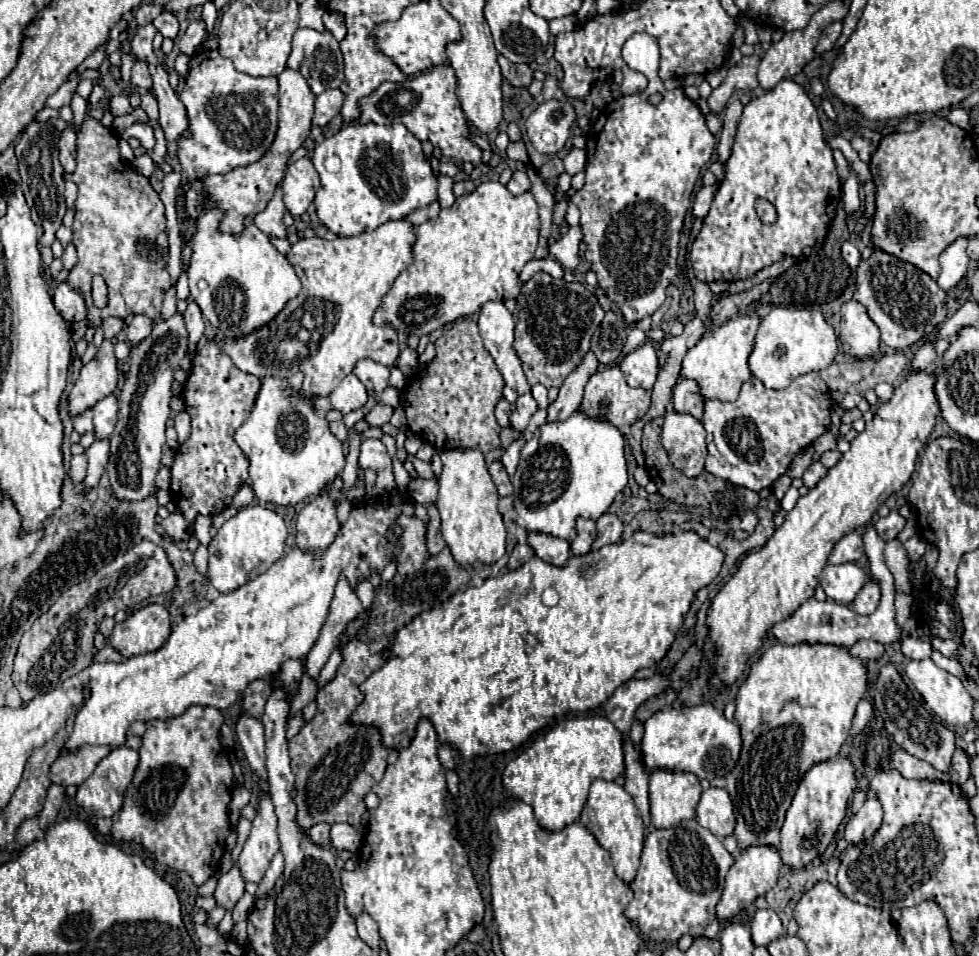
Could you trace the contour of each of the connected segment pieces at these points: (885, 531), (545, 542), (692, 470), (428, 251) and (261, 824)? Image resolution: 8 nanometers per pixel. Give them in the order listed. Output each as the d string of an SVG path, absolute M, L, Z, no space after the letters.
M890 511L890 515L884 517L884 519L878 519L874 527L876 527L878 535L880 535L884 541L890 541L890 539L896 539L896 535L902 531L904 523L906 523L906 521L904 521L904 517L900 517L898 511Z
M528 531L528 543L532 545L534 553L540 559L544 559L546 563L552 563L556 567L562 567L570 557L570 543L564 539L558 539L558 537L538 533L538 531L536 533Z
M668 411L662 425L662 445L678 471L688 477L702 473L706 459L706 431L700 419L688 413Z
M498 181L480 183L470 195L456 197L454 205L442 209L436 219L416 227L414 263L396 277L390 293L382 301L382 307L374 315L374 323L390 323L402 335L416 333L422 337L446 323L478 313L486 301L516 299L520 293L520 285L516 285L518 275L522 267L534 259L538 233L538 203L530 191L512 195L506 185Z
M262 797L258 805L258 815L252 821L252 831L238 857L238 867L244 879L258 883L264 877L278 849L280 849L280 841L276 833L274 807L272 807L270 797Z

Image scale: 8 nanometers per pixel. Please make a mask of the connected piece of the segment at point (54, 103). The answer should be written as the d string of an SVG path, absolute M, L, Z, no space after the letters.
M76 73L76 77L72 77L68 83L64 83L64 87L60 87L52 97L48 97L46 101L46 107L52 107L52 109L60 109L64 105L70 105L72 101L72 95L76 91L76 83L80 81L82 73Z

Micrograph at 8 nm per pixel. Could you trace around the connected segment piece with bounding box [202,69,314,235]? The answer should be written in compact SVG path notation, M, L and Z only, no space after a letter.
M284 69L278 75L278 83L280 83L278 131L276 131L276 139L272 141L270 149L262 155L262 159L258 159L252 165L236 167L228 173L220 173L220 175L206 175L202 179L206 199L214 201L216 209L224 211L224 219L220 221L220 231L224 231L228 235L240 235L240 231L244 231L244 219L254 217L260 211L264 211L264 207L268 205L268 199L272 199L276 187L284 179L284 171L288 167L290 155L304 143L304 139L308 137L310 127L312 127L310 121L312 121L312 113L314 113L314 95L312 95L306 79L294 69Z

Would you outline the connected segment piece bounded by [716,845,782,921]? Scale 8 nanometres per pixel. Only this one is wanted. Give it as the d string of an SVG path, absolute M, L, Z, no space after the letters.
M752 845L740 851L740 855L736 857L734 865L730 867L728 875L726 875L726 887L722 893L722 899L716 907L716 915L720 921L734 917L740 909L744 909L746 905L754 903L756 897L764 895L766 891L770 891L780 875L780 867L782 867L782 859L780 859L780 849L772 847L772 845Z

